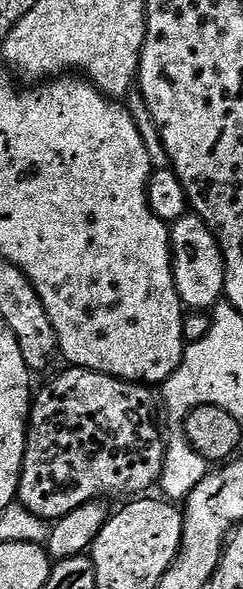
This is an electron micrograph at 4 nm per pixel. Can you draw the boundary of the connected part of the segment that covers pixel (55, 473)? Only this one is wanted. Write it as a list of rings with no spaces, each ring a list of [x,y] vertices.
[[[65,368],[65,371],[63,371],[62,374],[58,376],[58,378],[51,379],[50,382],[47,383],[46,386],[38,392],[38,394],[36,391],[35,397],[32,399],[31,402],[31,409],[29,412],[29,434],[25,438],[25,459],[23,460],[21,479],[19,480],[19,488],[17,489],[17,498],[19,499],[20,505],[25,506],[35,516],[39,516],[40,518],[44,518],[46,520],[56,520],[62,518],[63,516],[67,516],[67,512],[75,512],[75,508],[79,508],[83,504],[98,501],[98,499],[100,499],[102,496],[109,496],[105,494],[118,494],[118,496],[121,497],[121,500],[125,500],[128,499],[130,496],[141,496],[144,495],[146,492],[152,491],[149,489],[151,489],[152,486],[153,488],[156,487],[161,478],[161,473],[163,472],[164,466],[165,451],[167,449],[166,431],[163,432],[160,430],[159,427],[157,427],[157,406],[159,410],[159,394],[152,385],[142,384],[140,382],[128,382],[127,380],[123,380],[122,378],[116,378],[115,376],[107,376],[106,374],[100,374],[99,372],[95,372],[94,370]]]

